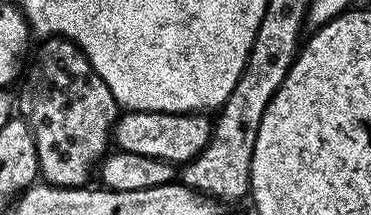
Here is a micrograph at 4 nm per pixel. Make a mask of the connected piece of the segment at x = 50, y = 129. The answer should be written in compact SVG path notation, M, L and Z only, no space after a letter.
M48 37L41 43L44 44L40 47L40 56L31 60L20 95L18 91L18 115L28 122L28 127L32 130L40 166L39 178L56 187L83 187L91 180L88 178L91 177L92 170L95 167L97 170L98 164L109 154L108 143L110 147L118 122L118 104L106 81L102 81L102 77L94 73L88 58L72 42L59 37Z

